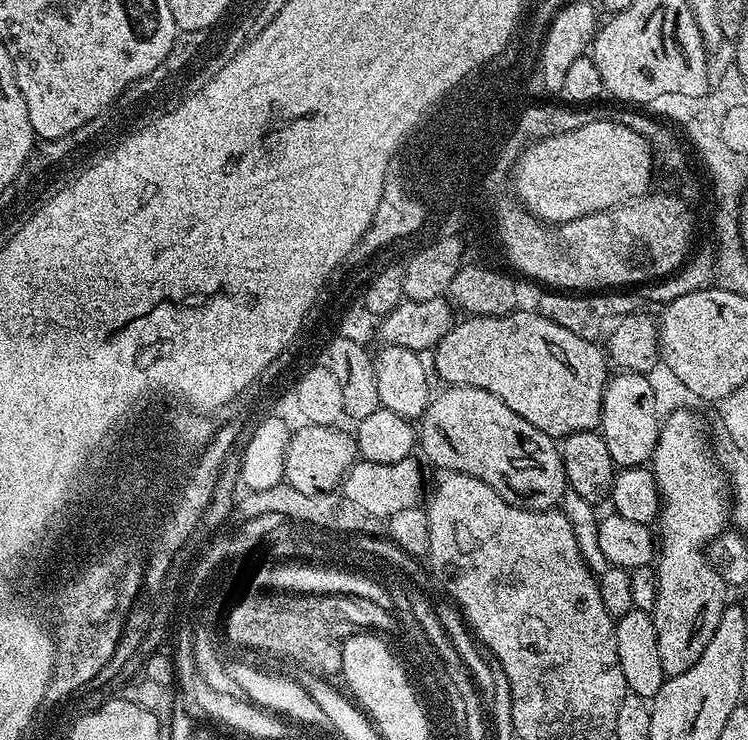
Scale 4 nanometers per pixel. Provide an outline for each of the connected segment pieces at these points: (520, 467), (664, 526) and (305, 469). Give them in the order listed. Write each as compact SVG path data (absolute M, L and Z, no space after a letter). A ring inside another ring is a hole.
M448 386L443 390L445 392L441 396L436 394L431 397L431 400L428 401L428 408L418 420L418 448L421 453L424 451L425 457L423 456L423 459L425 461L428 459L433 464L433 469L470 474L470 478L478 478L482 482L486 482L486 486L490 486L490 490L494 490L508 504L525 508L531 512L553 511L561 503L564 491L568 488L568 480L564 477L564 467L557 441L553 437L542 434L542 430L530 426L530 422L526 422L526 418L518 418L518 414L514 414L514 410L510 410L510 406L506 406L506 402L502 402L502 398L494 398L494 394L490 394L486 390L471 388L470 386L462 386L461 388Z
M676 408L669 416L663 417L658 434L656 449L650 461L650 471L656 478L660 491L660 514L658 517L658 555L654 567L658 578L658 598L654 602L652 621L658 634L658 655L662 657L662 670L665 677L677 676L698 658L702 658L702 650L706 650L706 642L714 638L714 630L718 630L718 622L722 622L722 614L729 603L729 585L724 583L722 574L712 565L706 555L706 542L711 542L716 536L726 531L728 520L728 504L723 496L722 488L729 487L729 480L714 457L713 451L708 450L708 436L704 433L700 416L688 408Z
M304 424L288 438L288 449L284 458L284 480L304 495L319 492L335 492L344 483L353 464L357 463L356 441L351 435L339 432L339 427Z

